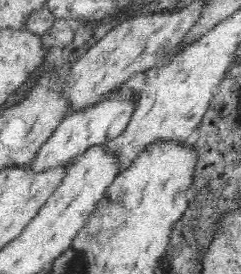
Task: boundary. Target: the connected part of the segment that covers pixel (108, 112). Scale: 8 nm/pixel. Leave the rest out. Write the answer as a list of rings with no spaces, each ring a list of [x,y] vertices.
[[[115,89],[92,106],[66,115],[33,159],[34,172],[49,171],[49,168],[56,167],[71,167],[76,158],[83,155],[89,147],[93,147],[93,144],[107,145],[109,141],[117,139],[127,128],[136,104],[137,93],[133,89],[127,91]]]

